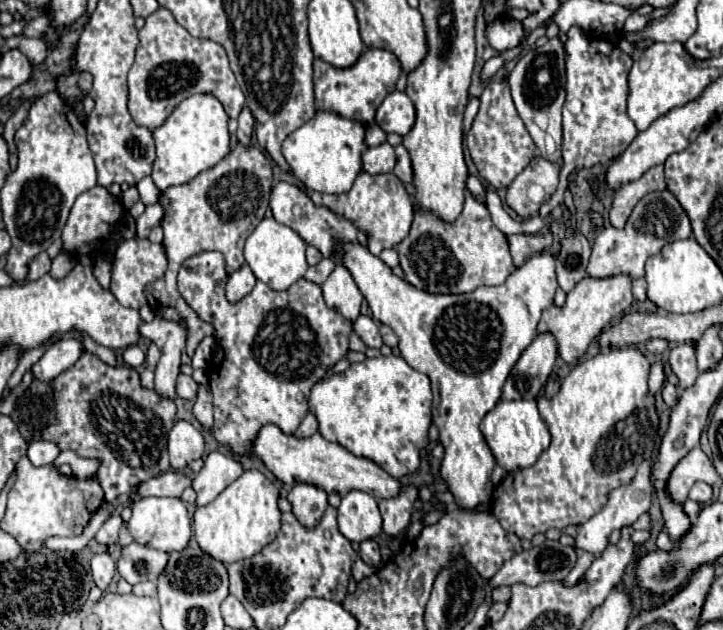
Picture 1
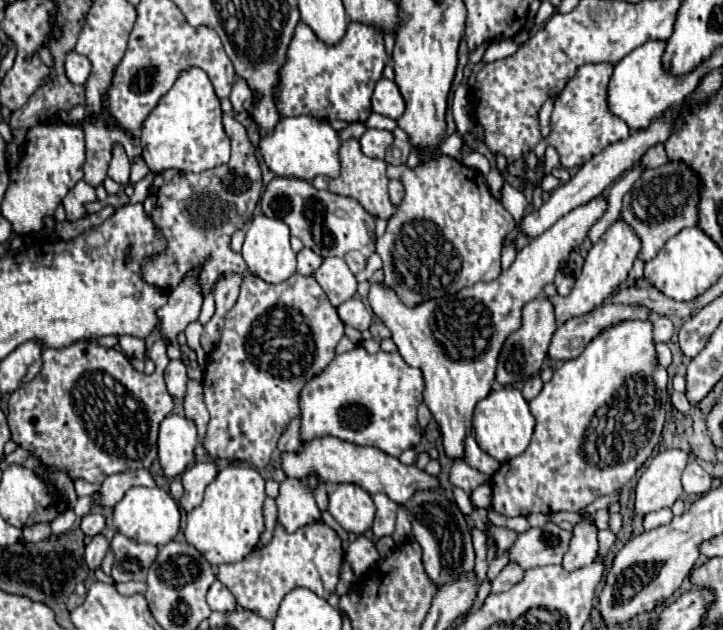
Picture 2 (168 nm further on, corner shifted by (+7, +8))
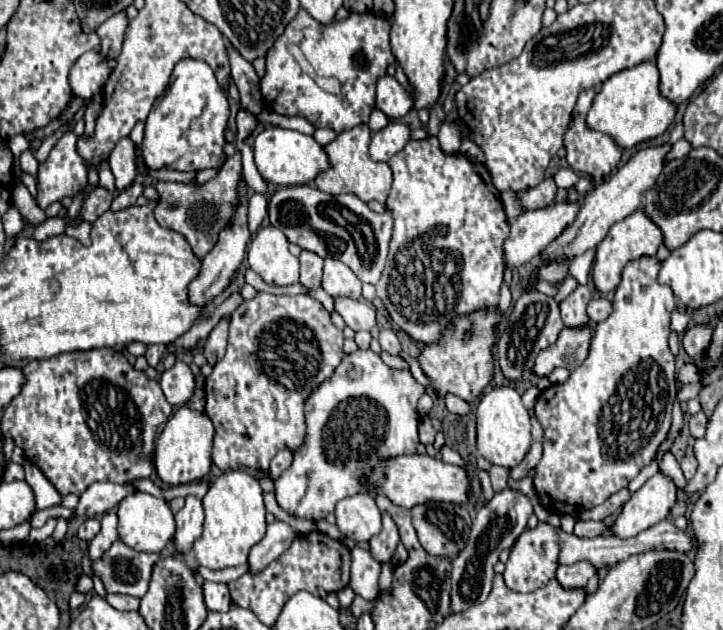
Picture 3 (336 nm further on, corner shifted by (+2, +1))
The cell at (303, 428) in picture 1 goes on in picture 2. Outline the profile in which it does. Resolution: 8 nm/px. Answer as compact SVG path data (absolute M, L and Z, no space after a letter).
M296 417L278 441L278 453L296 453L300 449L300 417Z

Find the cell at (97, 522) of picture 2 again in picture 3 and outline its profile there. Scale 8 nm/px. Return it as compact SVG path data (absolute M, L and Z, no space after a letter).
M87 518L81 526L79 526L79 532L77 532L77 536L81 538L81 540L93 540L97 534L99 534L99 530L101 530L101 522L99 522L99 518Z

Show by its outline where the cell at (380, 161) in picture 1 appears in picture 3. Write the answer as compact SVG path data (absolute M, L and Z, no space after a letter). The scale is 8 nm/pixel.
M391 120L387 128L371 134L369 154L375 162L387 162L393 154L403 150L407 142L409 142L409 126L405 126L403 122Z

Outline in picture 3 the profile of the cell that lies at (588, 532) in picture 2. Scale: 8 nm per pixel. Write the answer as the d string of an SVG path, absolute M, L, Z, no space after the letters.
M575 562L567 568L557 570L557 580L565 588L583 588L589 578L595 574L595 566L591 562Z

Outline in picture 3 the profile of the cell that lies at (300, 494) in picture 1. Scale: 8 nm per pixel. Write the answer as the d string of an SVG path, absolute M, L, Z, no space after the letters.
M275 520L273 524L269 524L265 538L259 544L255 544L251 548L251 552L249 552L251 572L259 572L269 562L273 562L275 558L279 558L291 546L291 542L293 542L295 536L297 536L295 530L287 522Z

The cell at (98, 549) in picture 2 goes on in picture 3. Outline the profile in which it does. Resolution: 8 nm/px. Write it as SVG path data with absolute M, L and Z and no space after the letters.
M107 512L101 520L101 532L89 542L89 558L91 562L95 562L97 558L101 558L101 554L105 550L109 550L109 546L119 538L117 534L117 514L115 512Z

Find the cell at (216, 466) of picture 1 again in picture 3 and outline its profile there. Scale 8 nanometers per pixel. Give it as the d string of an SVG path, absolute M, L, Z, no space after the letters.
M187 496L185 506L175 514L175 546L179 552L189 552L193 542L203 532L203 504L197 496Z

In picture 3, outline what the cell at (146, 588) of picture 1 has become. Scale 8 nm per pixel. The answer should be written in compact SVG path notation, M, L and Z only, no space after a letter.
M107 594L105 600L117 610L137 610L137 606L139 606L139 600L133 596L127 596L127 594Z

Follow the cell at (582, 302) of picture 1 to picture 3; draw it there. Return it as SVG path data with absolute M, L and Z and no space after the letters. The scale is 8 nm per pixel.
M641 208L635 210L631 216L623 218L621 222L613 224L609 234L605 236L605 240L597 246L597 256L595 256L595 262L593 262L593 268L591 268L595 290L601 292L601 294L613 292L621 282L621 272L623 272L625 264L633 262L637 258L643 258L643 256L657 254L657 248L661 244L663 244L661 230L643 214Z

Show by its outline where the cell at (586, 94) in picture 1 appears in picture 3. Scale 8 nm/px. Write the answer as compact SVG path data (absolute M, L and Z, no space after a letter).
M583 90L577 98L575 104L575 118L571 118L563 138L565 138L565 150L567 150L567 162L569 166L579 172L579 174L589 174L595 182L601 182L605 176L611 174L613 168L617 168L619 160L621 160L621 148L617 146L617 142L613 138L609 138L609 134L597 132L597 130L589 130L587 122L585 122L585 114L589 112L589 106L593 106L593 98L595 98L595 90Z

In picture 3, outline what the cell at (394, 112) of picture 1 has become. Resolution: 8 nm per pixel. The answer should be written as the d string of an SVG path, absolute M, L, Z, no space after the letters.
M383 76L377 82L377 108L387 114L391 120L403 118L413 106L411 96L407 90L393 78L393 76Z

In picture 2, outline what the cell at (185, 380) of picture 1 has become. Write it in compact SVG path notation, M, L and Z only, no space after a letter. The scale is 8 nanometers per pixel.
M174 359L168 363L168 367L164 371L164 381L166 381L168 393L172 397L184 397L186 395L188 377L186 377L186 367L180 359Z

